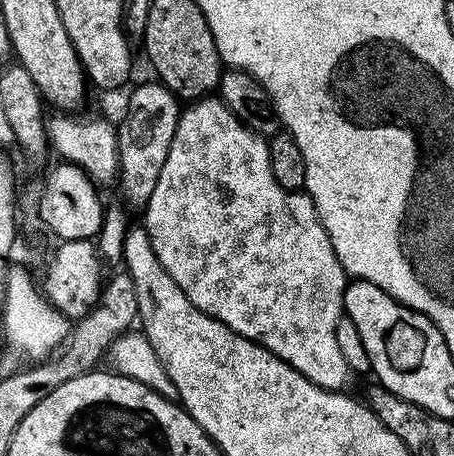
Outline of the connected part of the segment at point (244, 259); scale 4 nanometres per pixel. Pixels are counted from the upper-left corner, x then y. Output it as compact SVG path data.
M220 97L198 98L180 111L178 126L175 128L170 150L167 152L166 163L163 164L163 170L159 173L155 192L152 192L149 202L143 207L143 214L145 214L143 225L146 232L149 233L151 248L155 248L155 256L159 256L159 264L163 264L163 268L167 268L171 280L175 280L175 284L179 284L179 288L183 288L183 292L187 292L187 300L191 300L191 304L195 304L195 308L199 308L210 314L215 320L227 324L227 328L231 328L239 336L255 340L277 358L291 364L291 368L295 368L303 376L307 376L307 380L319 384L324 390L344 391L346 389L345 385L348 384L349 378L351 379L351 371L347 360L343 360L343 352L339 352L339 340L335 340L335 328L339 324L345 308L346 272L335 256L335 248L331 248L327 228L323 228L315 204L309 199L308 193L283 188L275 180L275 176L271 176L268 141L254 130L248 130L221 103Z

